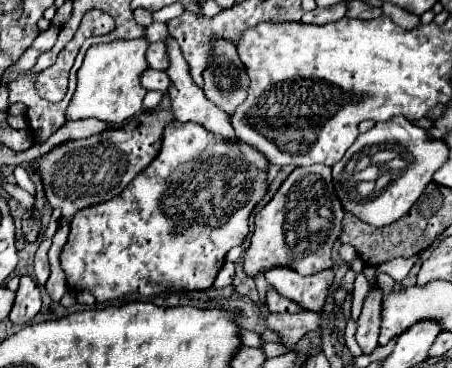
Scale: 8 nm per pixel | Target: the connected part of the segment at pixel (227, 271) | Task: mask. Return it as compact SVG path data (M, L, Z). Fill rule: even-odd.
M225 262L223 268L219 270L217 274L217 280L215 280L215 288L225 288L225 286L231 286L235 278L235 266L231 262Z

